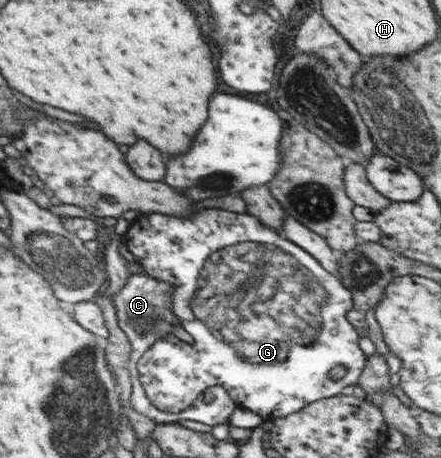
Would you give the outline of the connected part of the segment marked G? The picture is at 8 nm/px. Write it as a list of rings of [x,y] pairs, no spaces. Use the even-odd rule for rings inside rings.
[[[205,208],[205,211],[201,211],[199,215],[195,213],[193,219],[179,216],[171,217],[171,215],[157,213],[140,214],[131,221],[127,231],[122,235],[122,242],[134,255],[137,262],[143,266],[148,277],[174,286],[174,289],[171,290],[173,314],[181,319],[180,325],[195,340],[195,343],[189,344],[169,333],[141,355],[137,366],[139,379],[146,391],[146,397],[157,410],[167,413],[183,412],[193,406],[198,395],[207,387],[221,386],[228,391],[232,401],[238,408],[257,413],[263,419],[273,420],[275,417],[285,417],[285,415],[303,410],[307,405],[319,402],[321,399],[334,397],[341,393],[343,387],[347,387],[347,385],[355,386],[358,383],[359,376],[364,370],[369,357],[359,347],[360,334],[347,320],[347,312],[354,308],[351,291],[343,286],[338,277],[323,269],[317,259],[307,253],[305,249],[295,245],[277,230],[263,225],[257,217],[247,213],[243,214],[216,208]],[[337,365],[345,367],[347,372],[341,379],[335,380],[329,376],[329,371]]]

